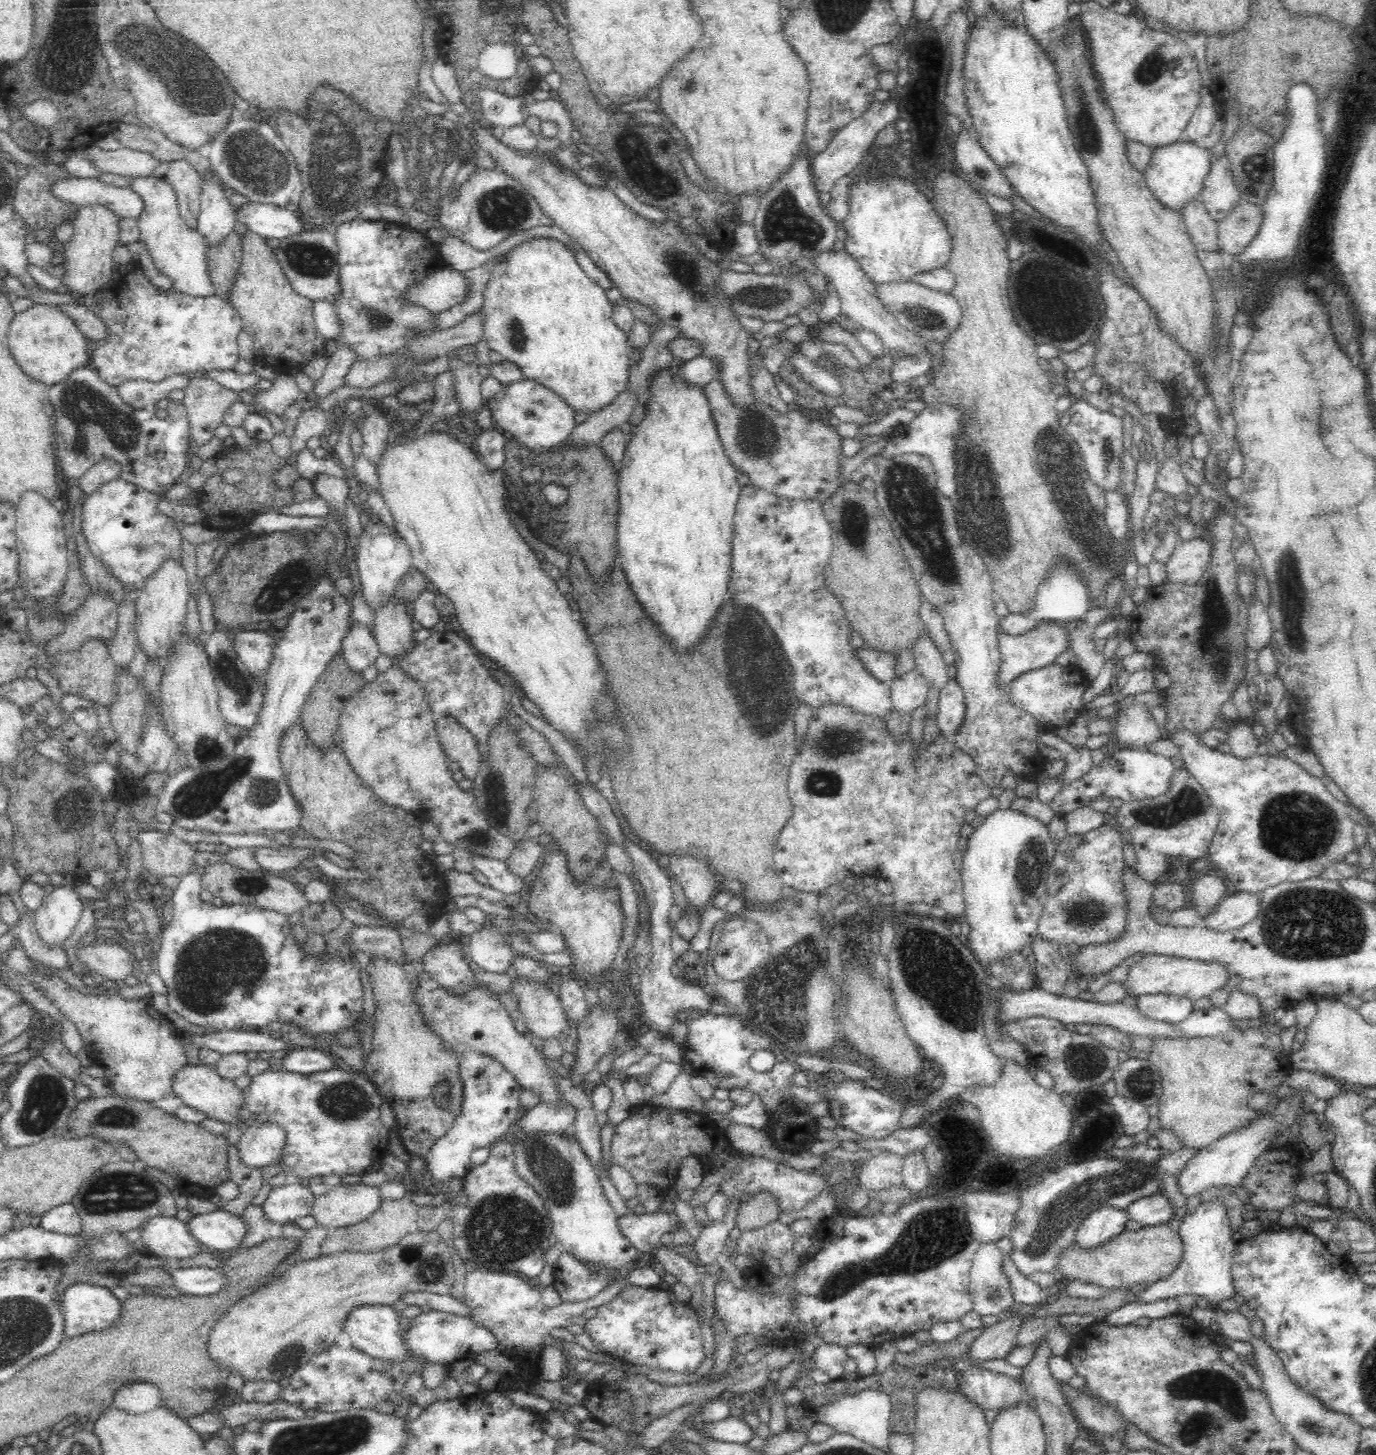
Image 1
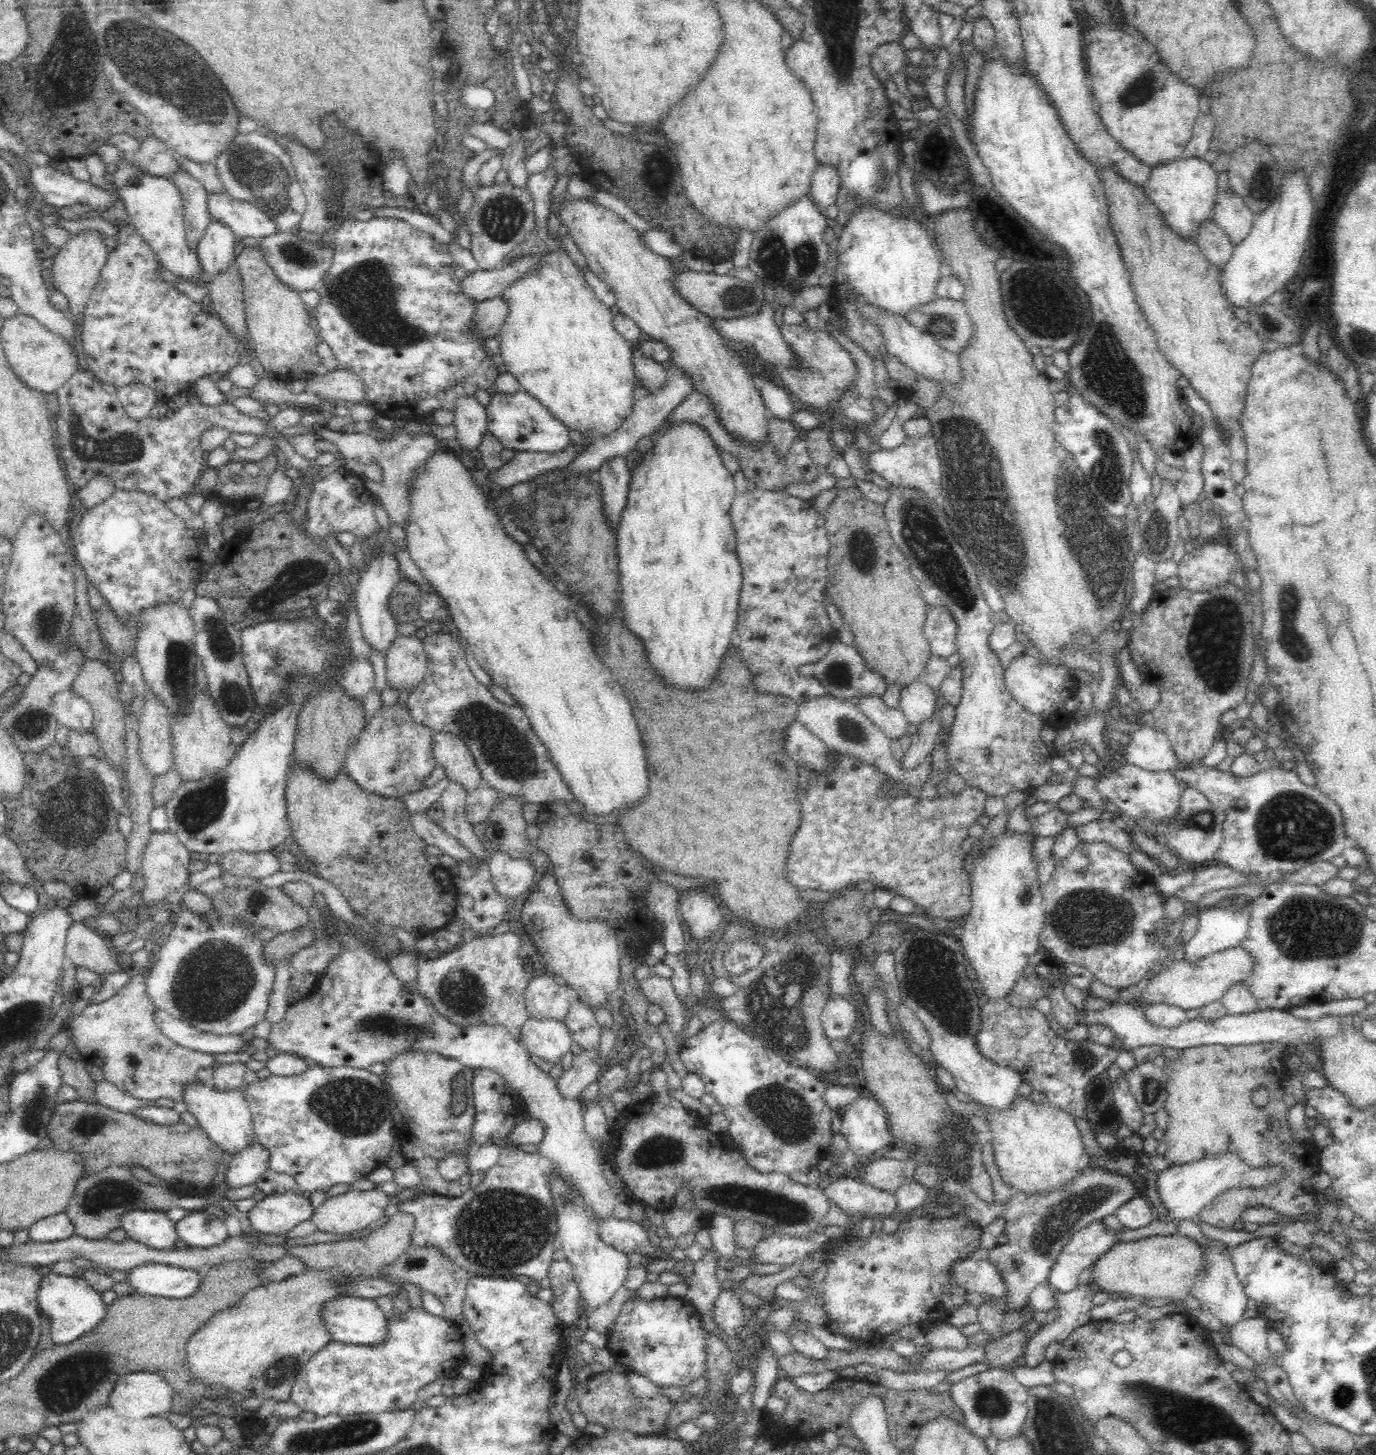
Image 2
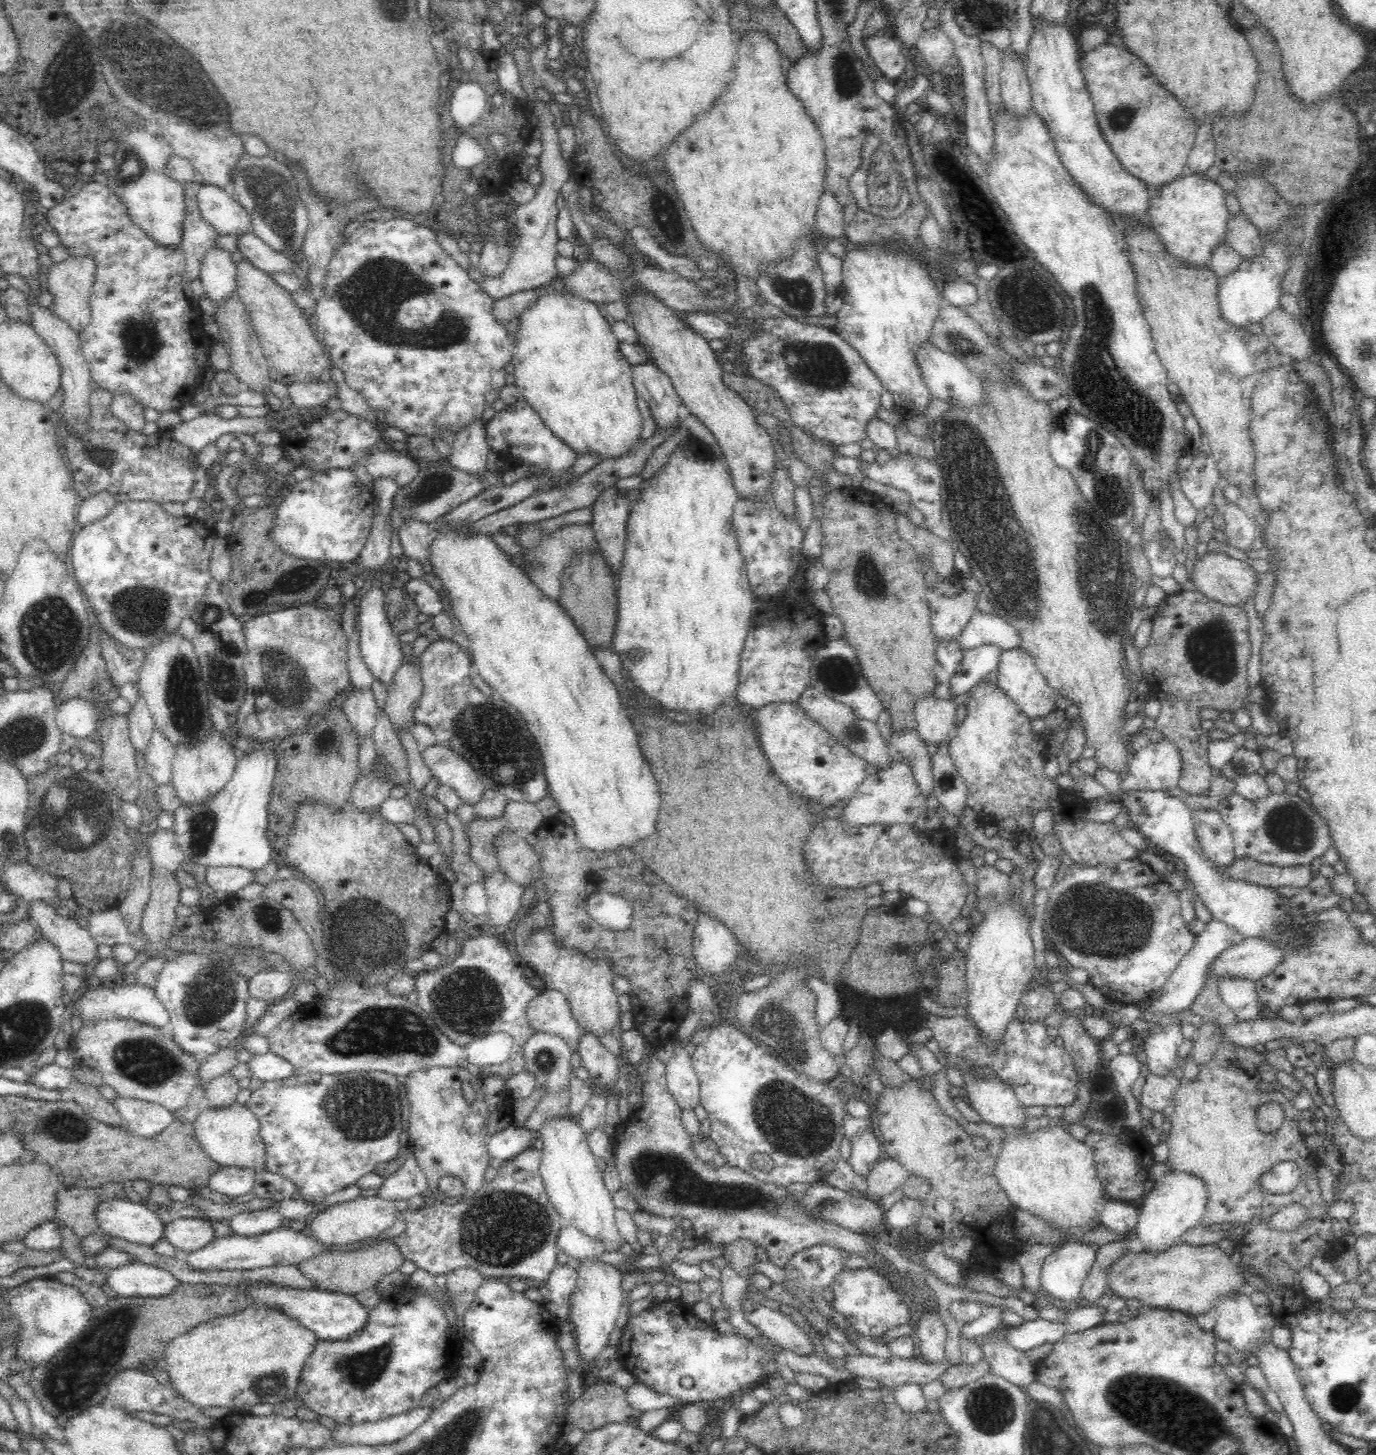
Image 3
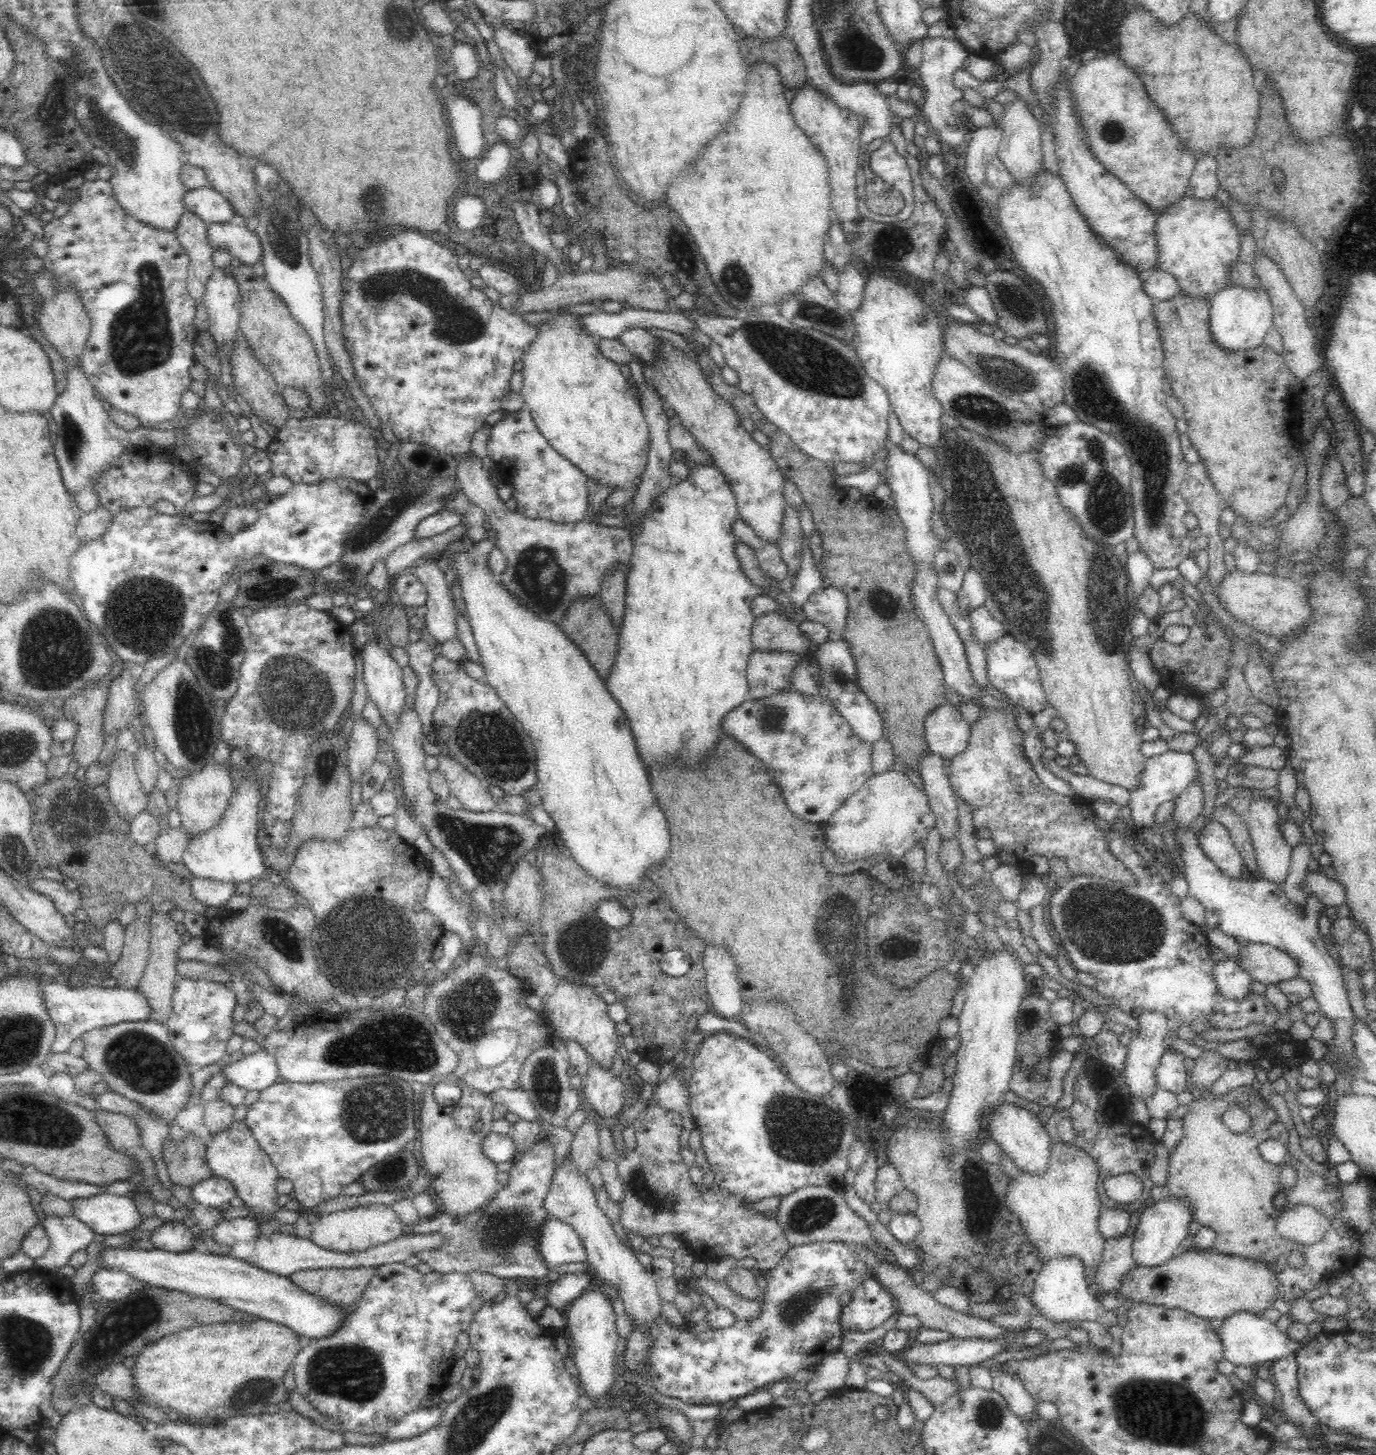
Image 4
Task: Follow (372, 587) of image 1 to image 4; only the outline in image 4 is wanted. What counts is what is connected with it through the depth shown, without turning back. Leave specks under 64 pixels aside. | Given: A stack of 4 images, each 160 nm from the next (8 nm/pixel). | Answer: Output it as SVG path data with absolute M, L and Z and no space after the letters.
M370 640L360 651L363 662L363 680L368 689L368 697L376 703L380 711L381 722L392 732L399 716L405 709L406 690L403 670L392 659L382 643Z

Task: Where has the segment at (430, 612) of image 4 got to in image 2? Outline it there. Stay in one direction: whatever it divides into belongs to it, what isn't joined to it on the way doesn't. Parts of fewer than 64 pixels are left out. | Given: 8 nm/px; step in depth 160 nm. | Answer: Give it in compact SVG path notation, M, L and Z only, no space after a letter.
M322 426L315 434L318 440L330 441L330 443L336 445L345 459L356 459L363 466L366 466L366 464L380 464L384 480L380 484L365 481L366 489L371 494L379 495L390 522L405 530L411 517L409 493L412 490L412 484L418 478L418 474L424 472L424 466L426 466L428 458L441 448L435 436L398 434L396 438L384 438L381 440L380 437L370 432L365 434L364 432L354 434L334 432L334 430L329 430L326 426Z

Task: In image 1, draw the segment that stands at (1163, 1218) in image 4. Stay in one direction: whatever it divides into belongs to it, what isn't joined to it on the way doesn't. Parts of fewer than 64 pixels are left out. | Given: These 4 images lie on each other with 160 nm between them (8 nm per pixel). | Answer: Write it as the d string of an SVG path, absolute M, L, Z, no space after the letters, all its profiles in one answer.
M1306 1090L1295 1091L1294 1100L1280 1100L1276 1110L1271 1115L1258 1117L1247 1127L1230 1133L1225 1137L1215 1140L1209 1147L1201 1148L1185 1164L1182 1171L1175 1176L1176 1183L1184 1199L1189 1200L1194 1196L1202 1196L1204 1191L1211 1195L1213 1188L1241 1186L1245 1178L1250 1174L1253 1163L1264 1152L1271 1148L1272 1138L1276 1132L1290 1128L1296 1122L1296 1110L1300 1110L1302 1102L1311 1104L1316 1098Z

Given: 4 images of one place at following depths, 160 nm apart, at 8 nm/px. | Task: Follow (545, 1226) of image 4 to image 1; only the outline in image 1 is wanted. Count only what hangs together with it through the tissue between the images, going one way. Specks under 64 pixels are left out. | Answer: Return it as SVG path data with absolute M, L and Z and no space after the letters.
M656 1211L655 1213L644 1213L642 1215L635 1215L633 1212L618 1216L616 1218L616 1223L618 1223L618 1229L620 1233L630 1241L630 1244L634 1246L637 1251L643 1253L650 1253L656 1250L657 1246L660 1244L660 1237L664 1232L674 1232L676 1230L676 1224L680 1224L676 1213L666 1214L666 1212Z

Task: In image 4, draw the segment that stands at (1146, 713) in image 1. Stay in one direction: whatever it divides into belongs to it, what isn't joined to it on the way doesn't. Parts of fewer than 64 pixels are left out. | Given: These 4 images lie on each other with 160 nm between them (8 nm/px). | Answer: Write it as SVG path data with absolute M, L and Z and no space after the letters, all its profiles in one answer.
M1168 751L1160 756L1145 759L1141 783L1137 789L1130 791L1129 806L1133 828L1135 830L1153 828L1154 815L1158 806L1164 802L1176 800L1194 781L1198 781L1202 786L1198 765L1190 751Z

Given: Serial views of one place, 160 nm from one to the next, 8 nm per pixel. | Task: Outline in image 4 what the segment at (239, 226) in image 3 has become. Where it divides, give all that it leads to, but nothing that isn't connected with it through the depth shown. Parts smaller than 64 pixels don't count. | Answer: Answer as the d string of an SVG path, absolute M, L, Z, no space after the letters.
M210 186L194 190L188 188L182 200L185 211L194 213L205 223L238 221L224 196Z

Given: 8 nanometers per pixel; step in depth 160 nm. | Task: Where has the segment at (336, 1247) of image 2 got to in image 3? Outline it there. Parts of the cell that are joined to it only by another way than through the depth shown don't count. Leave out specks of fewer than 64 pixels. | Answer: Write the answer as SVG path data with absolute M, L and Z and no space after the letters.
M380 1243L351 1251L336 1250L322 1253L301 1262L297 1267L298 1271L306 1276L306 1279L310 1279L310 1283L314 1283L320 1290L355 1295L358 1292L373 1289L378 1280L399 1269L404 1260L404 1255L398 1252L394 1243Z

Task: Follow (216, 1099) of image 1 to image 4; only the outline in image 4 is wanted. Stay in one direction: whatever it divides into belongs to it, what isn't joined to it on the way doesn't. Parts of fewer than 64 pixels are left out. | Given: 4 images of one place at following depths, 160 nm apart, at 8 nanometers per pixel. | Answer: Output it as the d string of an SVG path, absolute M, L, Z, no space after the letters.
M245 1121L235 1122L225 1131L215 1134L207 1145L207 1164L213 1177L230 1181L234 1185L236 1197L243 1202L250 1219L256 1219L258 1234L269 1234L265 1226L276 1220L276 1212L284 1209L279 1205L280 1194L277 1192L277 1180L280 1178L270 1157L262 1151L258 1141L246 1126Z

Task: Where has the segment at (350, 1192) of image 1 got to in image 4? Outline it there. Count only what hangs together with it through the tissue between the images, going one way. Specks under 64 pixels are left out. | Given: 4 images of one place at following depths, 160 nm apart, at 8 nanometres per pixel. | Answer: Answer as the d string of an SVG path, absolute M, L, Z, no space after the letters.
M364 1205L330 1214L323 1213L317 1215L312 1222L310 1240L334 1252L360 1252L390 1242L402 1236L404 1228L396 1212L386 1205Z

